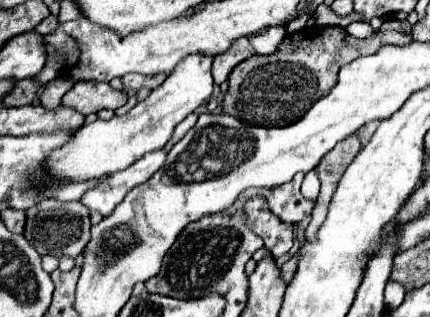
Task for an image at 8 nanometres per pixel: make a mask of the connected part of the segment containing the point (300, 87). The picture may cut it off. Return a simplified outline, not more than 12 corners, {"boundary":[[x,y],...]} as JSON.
{"boundary":[[388,30],[288,34],[230,72],[222,110],[286,126],[326,96],[342,64],[404,46]]}

